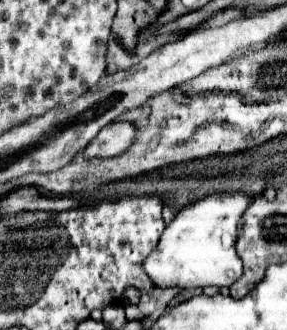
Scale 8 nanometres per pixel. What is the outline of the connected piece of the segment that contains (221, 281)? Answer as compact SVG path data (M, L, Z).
M210 193L196 203L184 207L178 211L172 223L164 229L158 247L146 257L144 271L150 275L150 279L156 283L156 287L180 287L180 289L194 289L194 287L230 287L240 275L242 275L242 261L236 255L236 239L238 239L238 223L242 219L242 213L248 209L254 197L248 197L246 193Z

